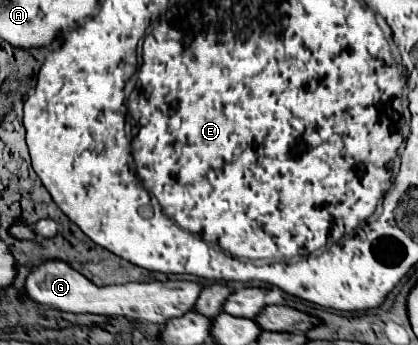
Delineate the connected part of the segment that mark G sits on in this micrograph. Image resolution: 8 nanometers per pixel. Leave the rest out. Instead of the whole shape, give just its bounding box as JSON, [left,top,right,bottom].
[25,260,201,324]

